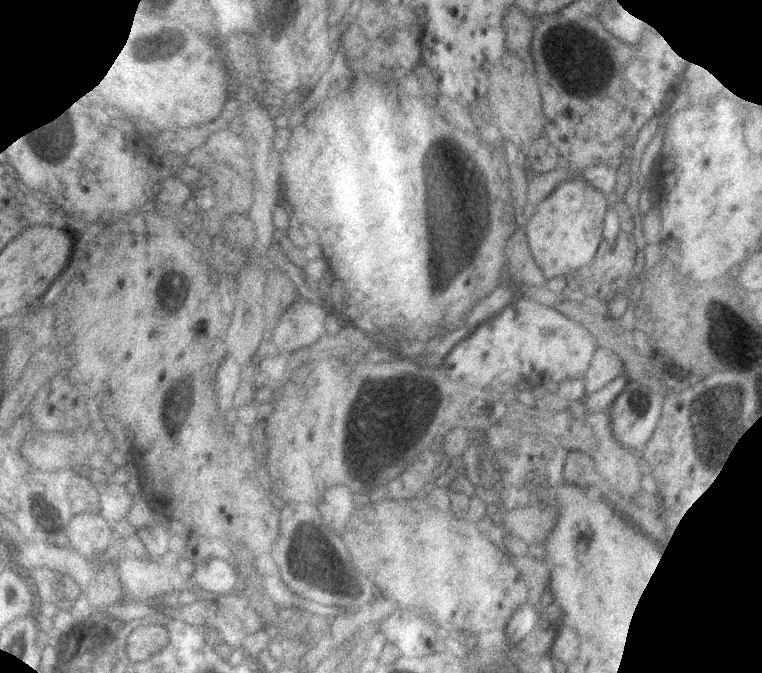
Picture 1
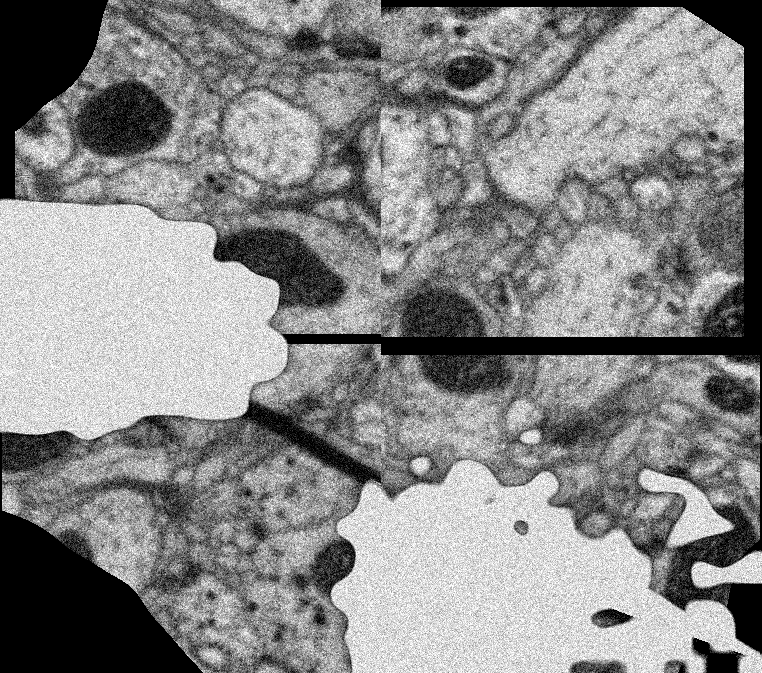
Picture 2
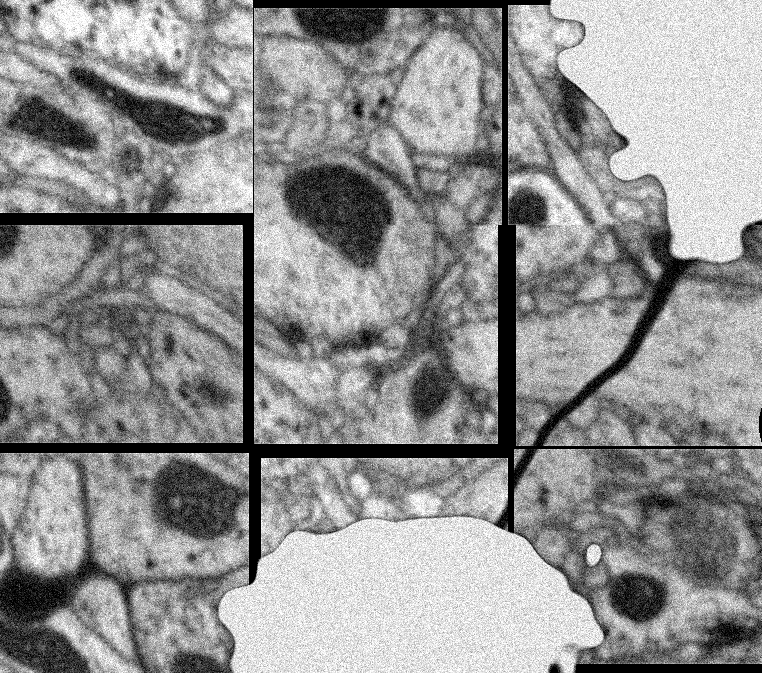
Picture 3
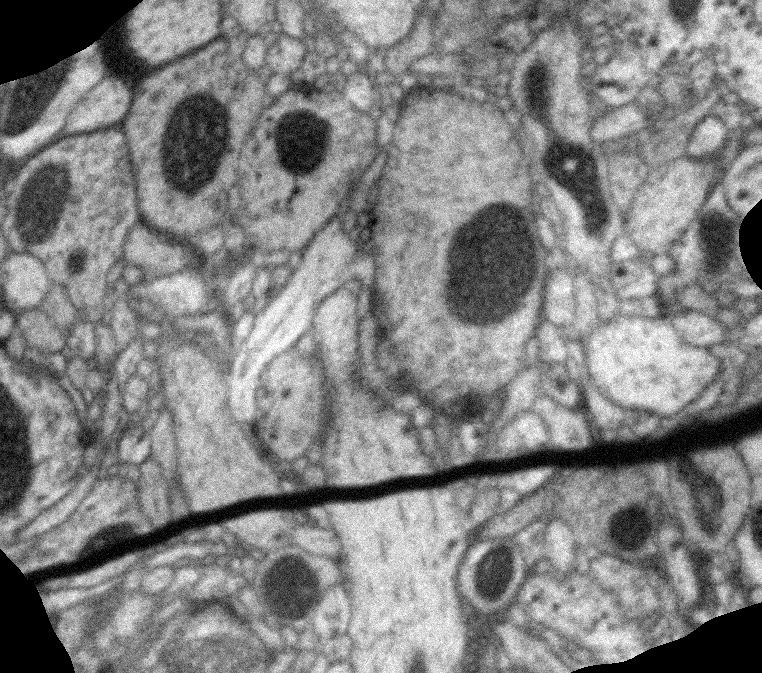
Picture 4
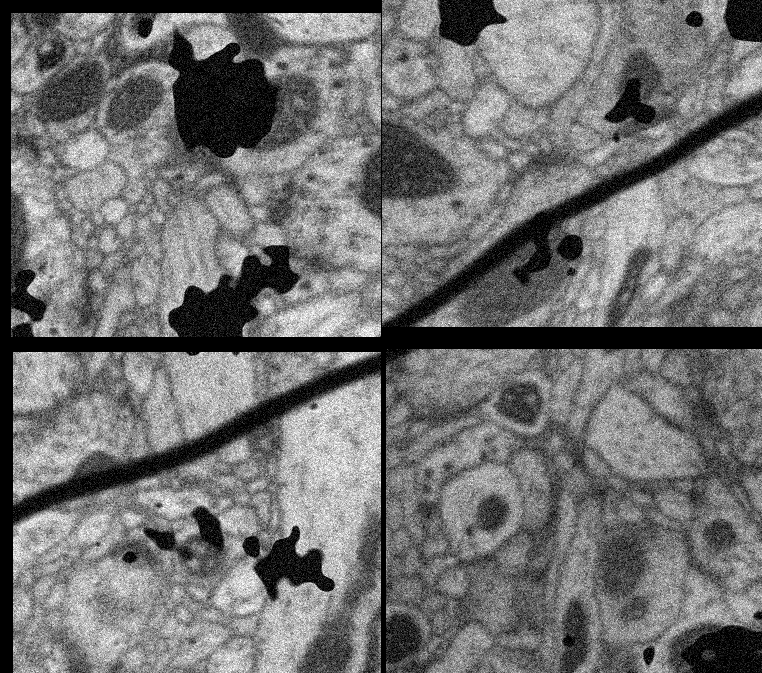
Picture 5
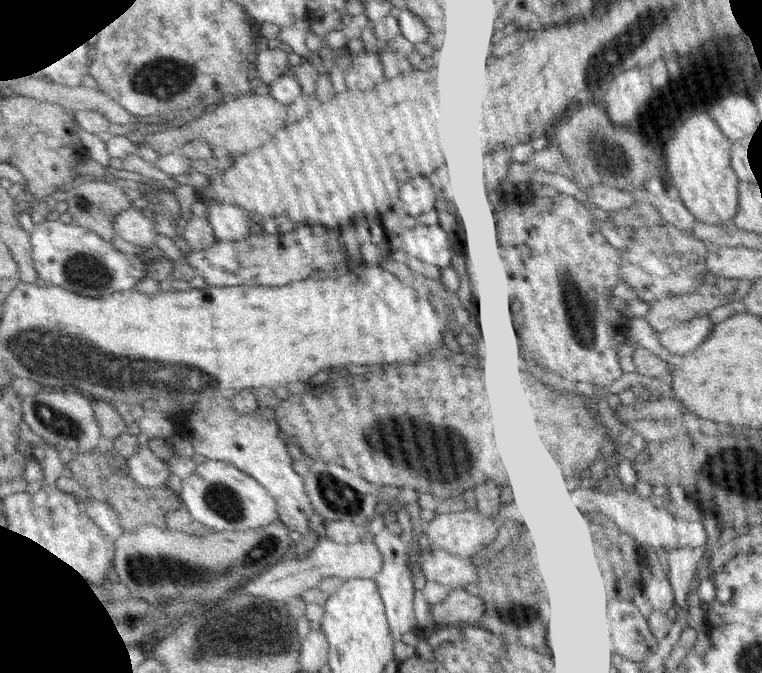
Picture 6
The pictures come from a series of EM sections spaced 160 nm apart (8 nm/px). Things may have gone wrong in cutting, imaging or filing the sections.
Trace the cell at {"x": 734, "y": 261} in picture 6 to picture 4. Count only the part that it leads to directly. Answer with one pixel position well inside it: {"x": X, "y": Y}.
{"x": 290, "y": 15}

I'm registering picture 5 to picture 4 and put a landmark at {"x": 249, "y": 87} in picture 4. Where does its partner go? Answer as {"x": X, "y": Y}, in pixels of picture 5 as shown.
{"x": 357, "y": 109}

